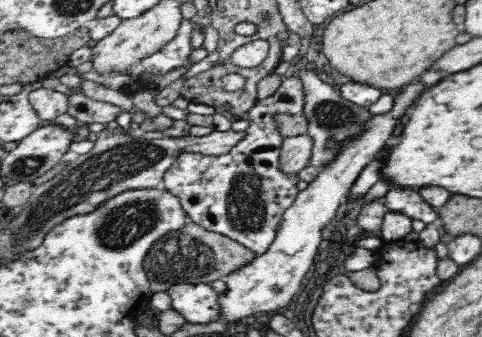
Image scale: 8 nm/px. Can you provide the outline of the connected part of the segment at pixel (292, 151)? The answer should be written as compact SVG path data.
M307 134L284 138L279 156L279 167L288 176L297 176L308 166L312 139Z

